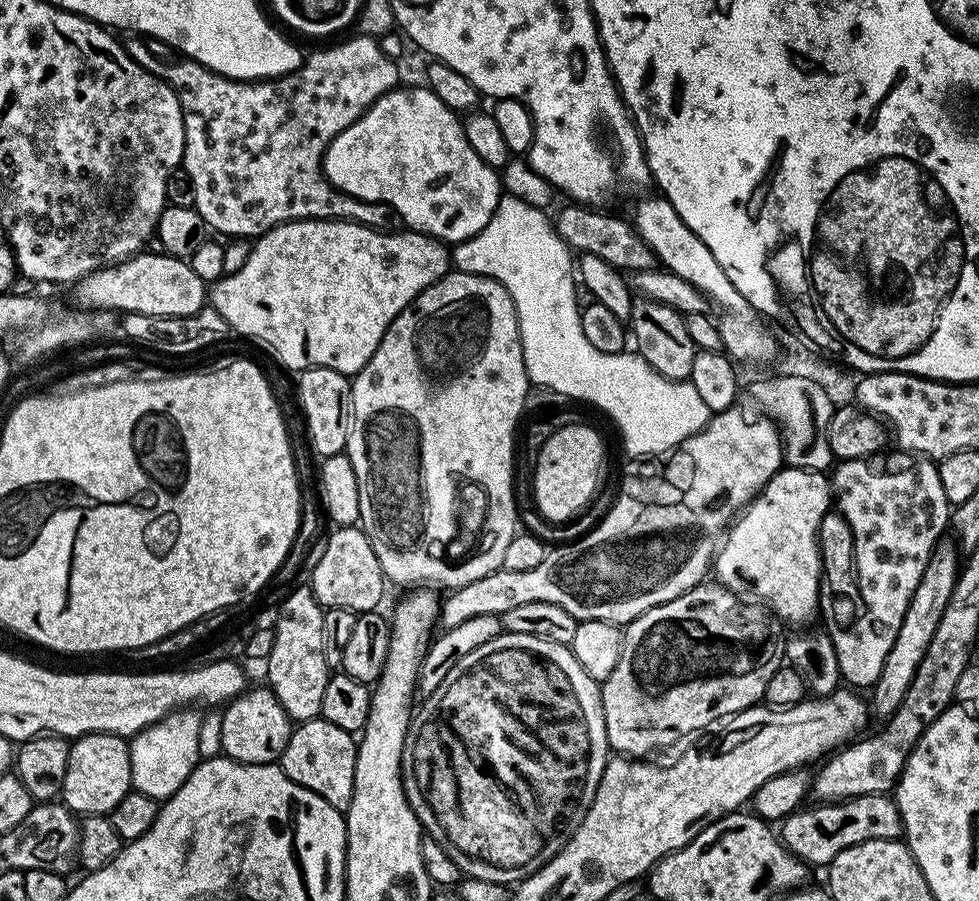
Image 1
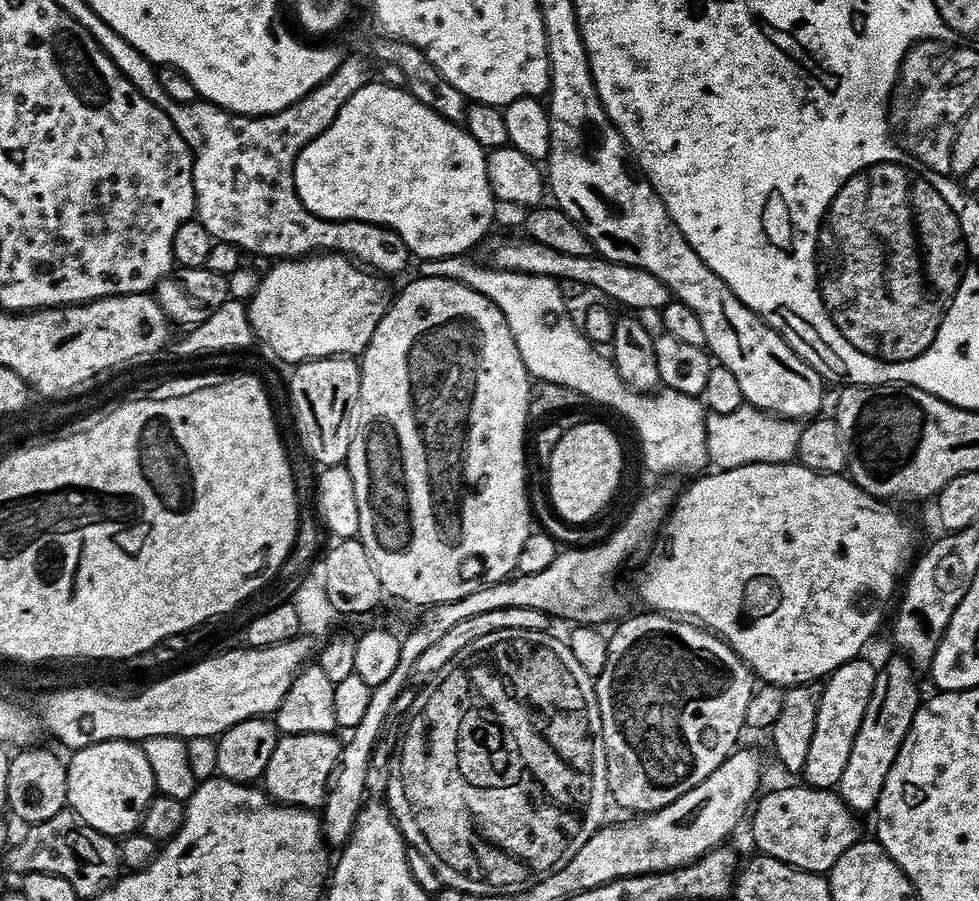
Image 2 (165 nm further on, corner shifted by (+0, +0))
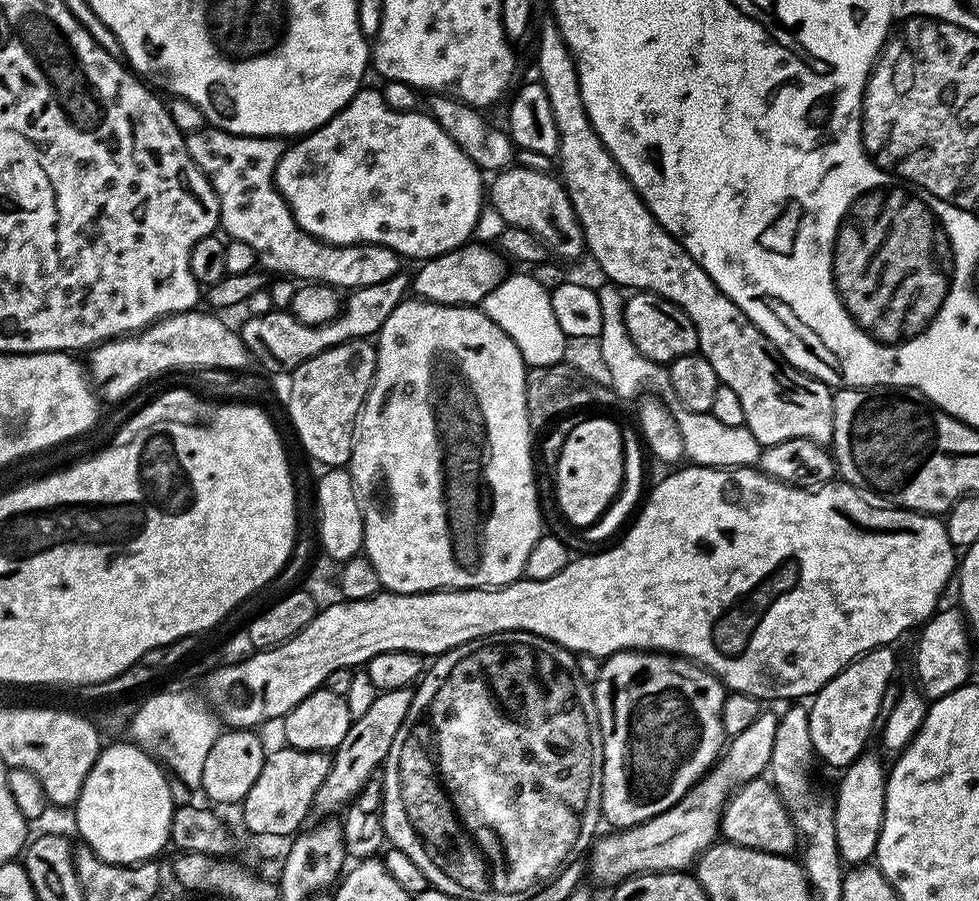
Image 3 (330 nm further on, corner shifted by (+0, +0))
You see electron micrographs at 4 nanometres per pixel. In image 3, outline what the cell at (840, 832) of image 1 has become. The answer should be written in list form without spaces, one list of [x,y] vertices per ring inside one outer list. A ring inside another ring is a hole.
[[[768,778],[747,780],[739,785],[728,797],[724,815],[720,818],[720,831],[729,844],[743,848],[757,848],[759,852],[769,852],[775,856],[792,856],[798,848],[796,823],[790,818],[784,803]]]

